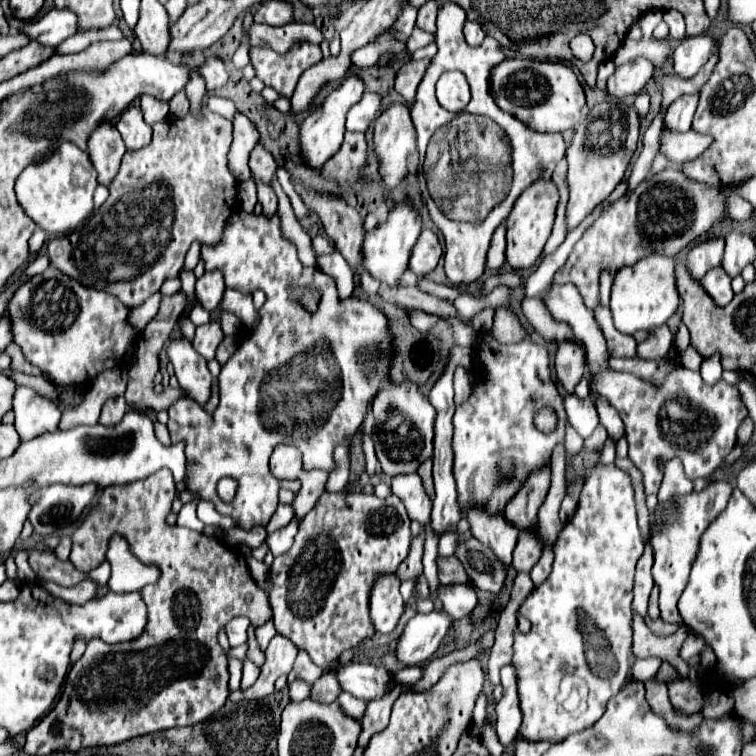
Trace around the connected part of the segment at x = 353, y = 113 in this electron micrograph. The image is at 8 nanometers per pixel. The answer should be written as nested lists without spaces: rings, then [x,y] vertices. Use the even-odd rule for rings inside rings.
[[[366,92],[364,98],[348,112],[346,130],[366,132],[370,124],[382,114],[382,110],[382,96],[378,92]]]

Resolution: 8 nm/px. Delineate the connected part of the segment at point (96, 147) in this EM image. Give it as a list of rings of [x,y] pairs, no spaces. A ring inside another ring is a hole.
[[[114,124],[98,126],[88,140],[88,154],[98,172],[98,182],[108,186],[120,170],[120,160],[124,156],[124,142]]]

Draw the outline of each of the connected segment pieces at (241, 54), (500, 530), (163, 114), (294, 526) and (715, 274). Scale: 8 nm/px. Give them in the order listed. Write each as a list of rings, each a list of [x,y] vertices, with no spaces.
[[[244,40],[244,42],[240,44],[240,48],[236,50],[232,62],[234,62],[236,68],[244,68],[246,64],[250,64],[250,44],[248,44],[246,40]]]
[[[482,506],[468,508],[466,518],[470,520],[472,534],[484,546],[488,546],[504,566],[510,566],[512,564],[512,550],[516,546],[520,532],[516,532],[514,526],[508,526],[508,522],[504,522],[502,514],[488,516]]]
[[[140,96],[142,102],[142,112],[144,112],[144,120],[152,126],[164,118],[168,118],[168,102],[162,102],[154,96]]]
[[[292,520],[288,526],[276,530],[274,534],[270,534],[266,538],[266,544],[270,546],[270,552],[276,556],[276,554],[284,554],[284,550],[288,546],[292,546],[292,536],[296,536],[296,530],[298,530],[298,522]]]
[[[716,268],[716,270],[710,270],[700,282],[708,290],[708,294],[714,298],[714,302],[718,306],[726,306],[734,298],[734,292],[730,288],[730,280],[732,278],[722,268]]]

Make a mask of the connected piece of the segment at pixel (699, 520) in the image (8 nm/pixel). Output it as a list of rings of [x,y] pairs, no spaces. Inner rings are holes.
[[[714,482],[708,490],[704,490],[700,494],[692,492],[688,496],[680,496],[676,500],[676,508],[670,508],[668,512],[662,512],[664,506],[658,506],[654,510],[654,518],[664,516],[668,522],[664,532],[656,534],[656,538],[652,538],[652,542],[650,542],[654,548],[652,576],[654,576],[654,582],[660,586],[660,612],[662,612],[664,622],[682,624],[682,618],[678,614],[676,604],[678,604],[678,598],[680,598],[680,594],[688,582],[688,574],[692,568],[692,558],[696,558],[700,534],[724,510],[730,496],[732,496],[732,486],[728,482]]]

